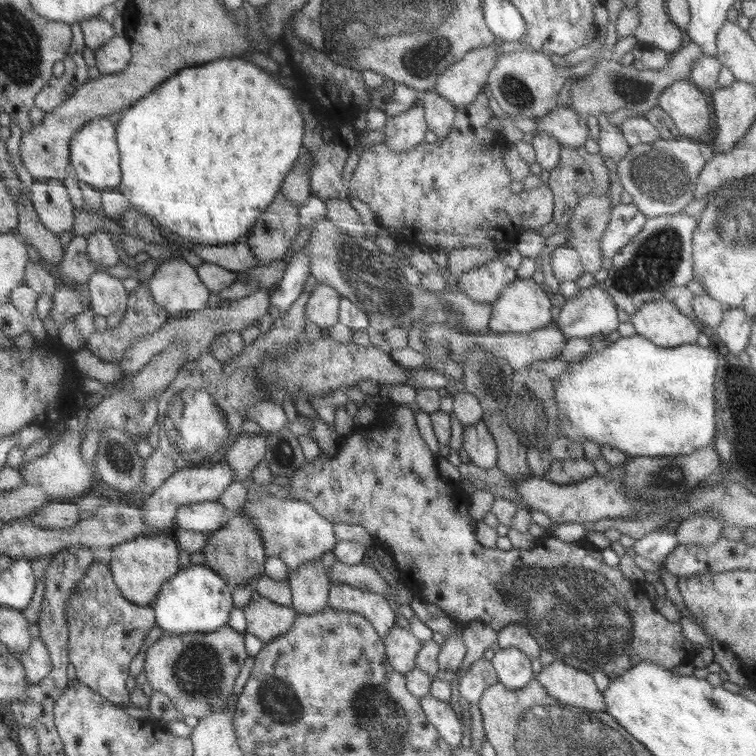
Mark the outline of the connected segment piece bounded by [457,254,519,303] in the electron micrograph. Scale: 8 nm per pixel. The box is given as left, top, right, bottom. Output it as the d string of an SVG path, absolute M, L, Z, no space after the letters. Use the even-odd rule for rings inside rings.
M499 257L490 258L484 266L463 272L459 276L458 289L470 299L482 303L493 303L501 296L502 290L519 278L517 272Z

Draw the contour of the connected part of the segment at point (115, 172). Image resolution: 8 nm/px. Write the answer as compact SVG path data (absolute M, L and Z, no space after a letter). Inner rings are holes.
M106 117L90 120L70 142L70 168L76 179L86 181L96 190L117 190L121 186L121 153L118 150L117 126Z

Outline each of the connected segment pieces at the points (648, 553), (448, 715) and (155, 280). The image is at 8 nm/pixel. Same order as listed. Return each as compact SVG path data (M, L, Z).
M657 529L644 538L634 542L634 551L644 559L652 560L655 564L664 564L664 560L679 546L676 531Z
M432 695L424 696L421 700L421 706L424 708L426 718L437 727L445 741L455 749L462 744L462 722L452 710L448 702L434 698Z
M183 258L162 261L147 280L154 300L166 307L171 315L208 307L208 287L201 280L197 268Z

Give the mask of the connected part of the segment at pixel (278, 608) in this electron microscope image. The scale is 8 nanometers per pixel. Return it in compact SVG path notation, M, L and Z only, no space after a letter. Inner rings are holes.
M255 590L251 596L250 602L242 608L247 622L246 633L267 643L292 628L297 618L293 607L282 606Z

